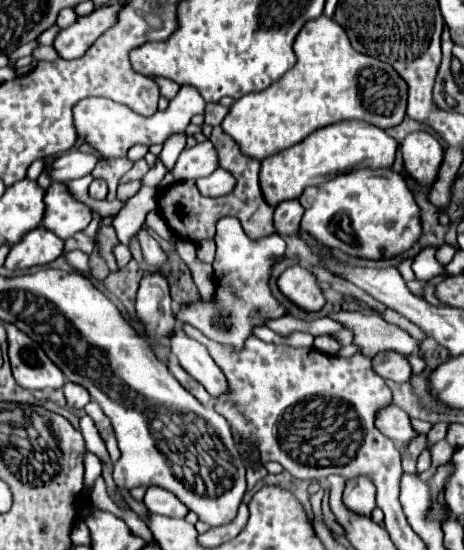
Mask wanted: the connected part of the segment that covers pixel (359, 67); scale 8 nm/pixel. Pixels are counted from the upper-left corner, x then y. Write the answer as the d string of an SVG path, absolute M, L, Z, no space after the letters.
M320 16L304 24L296 36L294 52L298 58L294 68L266 90L236 100L222 122L224 132L240 144L246 156L264 160L302 142L314 130L342 120L362 120L382 130L404 120L406 82L388 64L356 52L344 28L332 18Z

